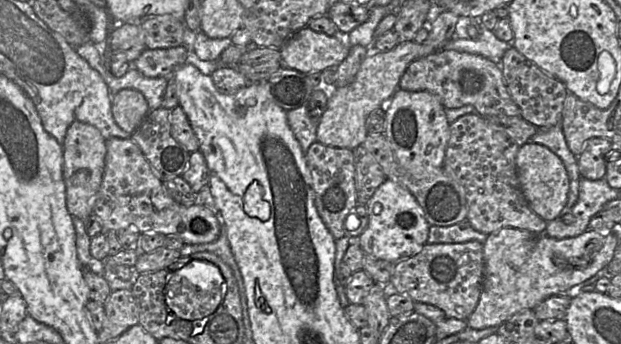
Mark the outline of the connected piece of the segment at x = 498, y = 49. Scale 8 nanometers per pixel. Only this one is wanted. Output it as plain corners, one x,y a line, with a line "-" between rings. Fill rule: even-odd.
480,21
477,25
478,39
453,37
443,49
452,49
460,52
481,55
496,64
501,63
502,57
512,43
498,39
494,32
487,29

